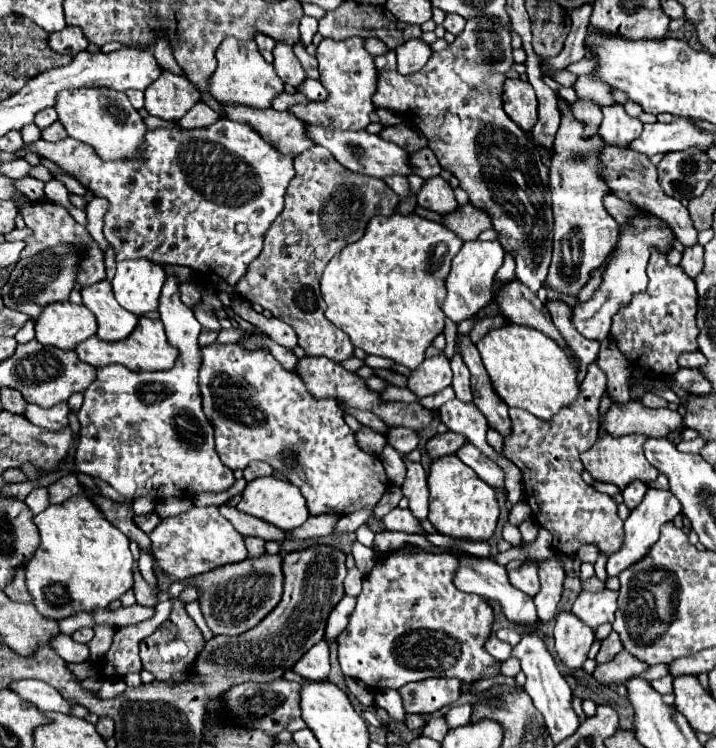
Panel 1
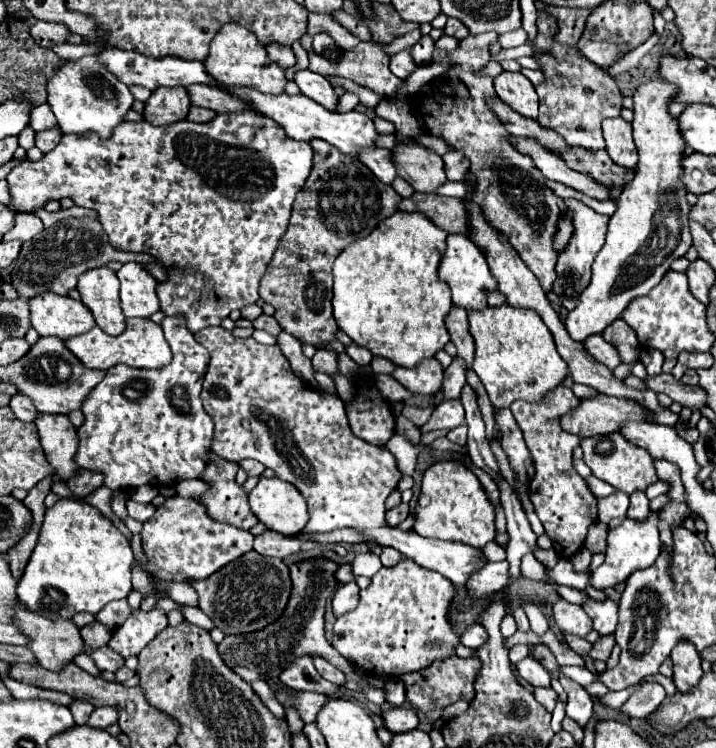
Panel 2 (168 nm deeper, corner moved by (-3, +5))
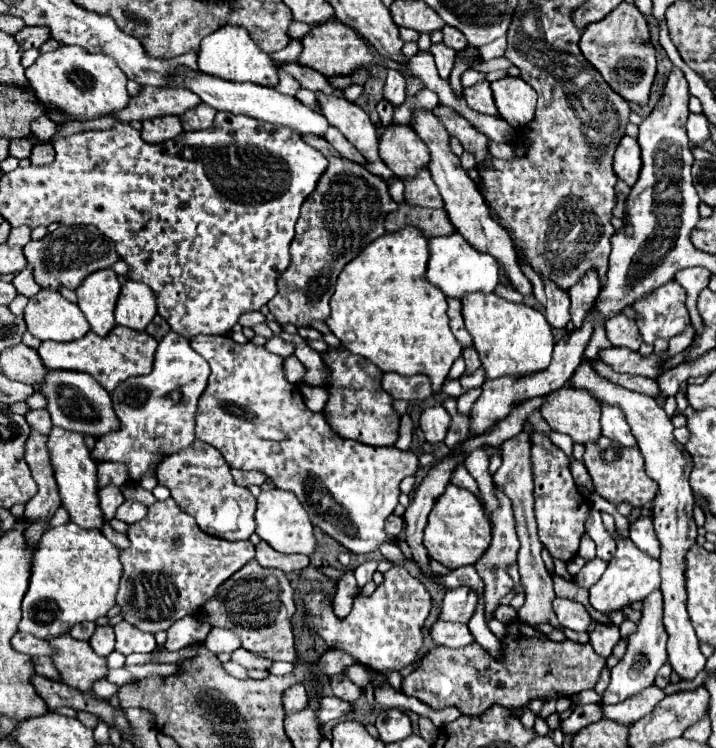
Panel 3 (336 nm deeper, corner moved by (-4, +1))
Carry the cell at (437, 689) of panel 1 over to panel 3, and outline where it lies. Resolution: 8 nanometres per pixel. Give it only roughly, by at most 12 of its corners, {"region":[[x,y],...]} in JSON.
{"region":[[516,620],[504,662],[438,646],[402,692],[476,716],[594,688],[606,658]]}

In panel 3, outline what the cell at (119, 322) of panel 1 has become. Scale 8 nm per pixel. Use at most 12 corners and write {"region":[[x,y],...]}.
{"region":[[112,268],[98,270],[76,290],[92,332],[114,326],[120,282]]}

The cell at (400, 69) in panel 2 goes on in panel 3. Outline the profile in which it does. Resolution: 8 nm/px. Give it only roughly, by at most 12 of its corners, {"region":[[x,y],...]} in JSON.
{"region":[[388,70],[384,98],[400,106],[406,98],[406,78]]}

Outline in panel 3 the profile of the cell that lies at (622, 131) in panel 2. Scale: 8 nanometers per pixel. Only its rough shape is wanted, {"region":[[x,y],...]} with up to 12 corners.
{"region":[[624,136],[614,152],[614,172],[628,186],[640,174],[636,138]]}

